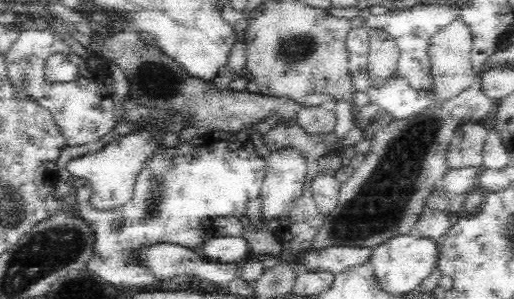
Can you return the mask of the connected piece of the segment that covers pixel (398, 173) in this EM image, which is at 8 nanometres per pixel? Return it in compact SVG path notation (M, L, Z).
M480 78L470 87L454 98L435 98L418 115L405 120L393 119L369 138L371 151L364 156L363 163L353 175L341 183L336 206L326 217L325 223L318 229L313 248L324 248L339 244L356 248L373 248L386 242L386 239L413 232L415 222L422 212L425 201L431 196L437 183L448 172L446 165L446 148L461 125L468 123L488 123L492 120L498 102L486 97L480 89Z

